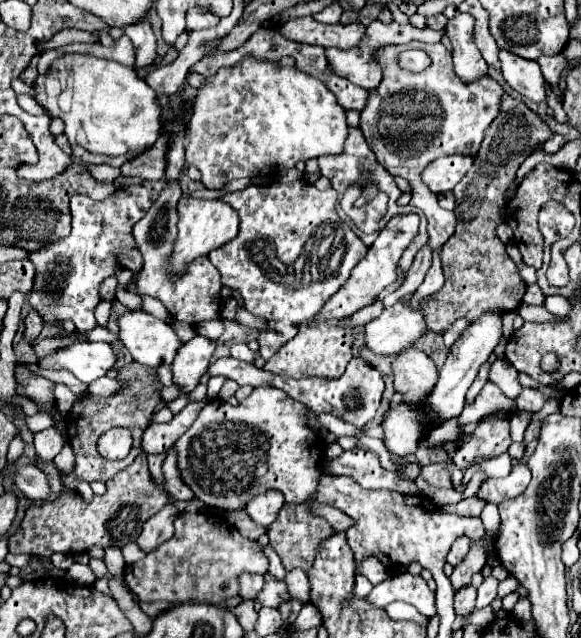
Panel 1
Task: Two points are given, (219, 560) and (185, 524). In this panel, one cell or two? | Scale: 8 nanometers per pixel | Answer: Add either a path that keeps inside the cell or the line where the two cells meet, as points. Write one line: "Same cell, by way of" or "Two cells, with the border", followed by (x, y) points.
Same cell, by way of (195, 550)

